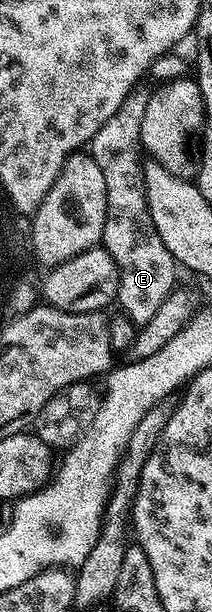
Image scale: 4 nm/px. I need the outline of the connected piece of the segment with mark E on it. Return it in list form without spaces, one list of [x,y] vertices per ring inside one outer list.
[[[140,85],[125,97],[121,109],[97,129],[91,138],[89,154],[105,177],[108,217],[101,246],[112,255],[119,270],[119,291],[117,303],[123,307],[122,314],[127,315],[136,325],[145,324],[161,303],[176,290],[175,271],[177,262],[170,255],[169,249],[161,241],[161,236],[154,227],[153,217],[147,207],[145,181],[143,180],[144,156],[141,154],[141,121],[145,117],[148,88]]]

